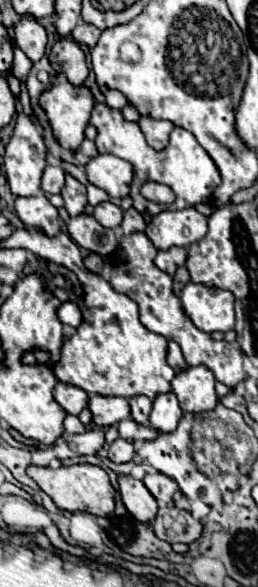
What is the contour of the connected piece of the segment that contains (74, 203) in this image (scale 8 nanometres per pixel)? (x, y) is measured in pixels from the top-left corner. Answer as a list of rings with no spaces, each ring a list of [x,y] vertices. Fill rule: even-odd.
[[[66,174],[66,184],[60,194],[64,198],[64,208],[68,210],[70,216],[78,216],[78,212],[84,212],[84,206],[88,204],[84,184],[80,184],[76,178]]]

